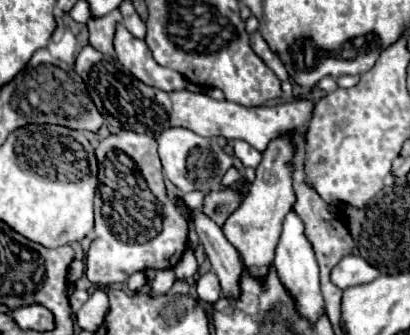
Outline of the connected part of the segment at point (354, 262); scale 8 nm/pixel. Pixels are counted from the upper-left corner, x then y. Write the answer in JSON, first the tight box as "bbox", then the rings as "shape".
{"bbox":[331,256,379,288],"shape":[[[345,256],[333,270],[331,270],[331,282],[335,286],[343,288],[351,288],[357,284],[365,284],[371,282],[379,276],[379,270],[369,266],[361,256]]]}

